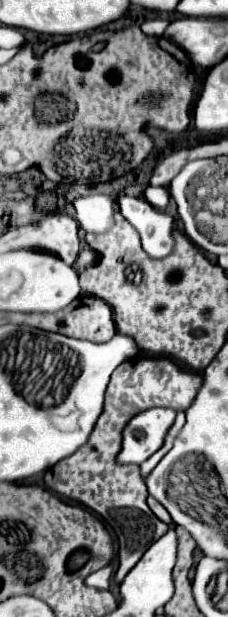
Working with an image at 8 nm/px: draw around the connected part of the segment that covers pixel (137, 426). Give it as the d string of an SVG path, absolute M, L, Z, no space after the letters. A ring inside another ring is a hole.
M154 407L138 413L126 425L122 453L118 455L118 461L136 465L146 461L152 453L158 451L158 447L164 445L166 433L172 427L174 419L176 419L174 409Z

